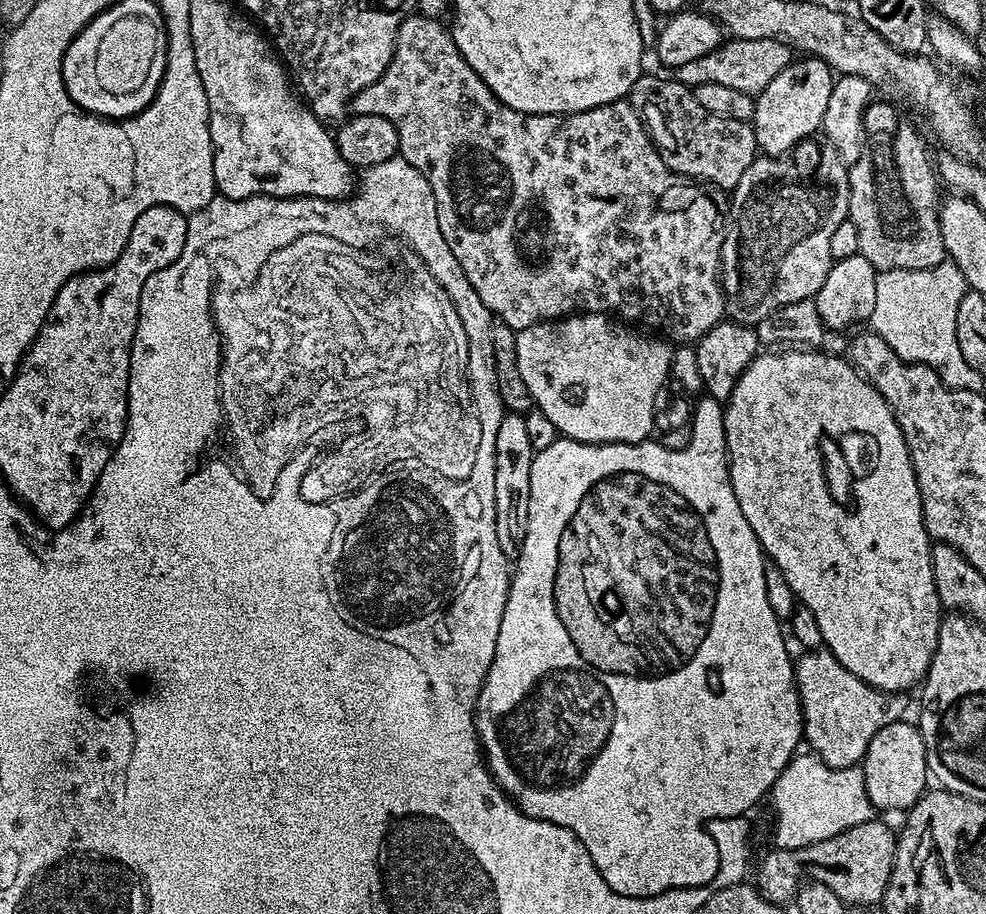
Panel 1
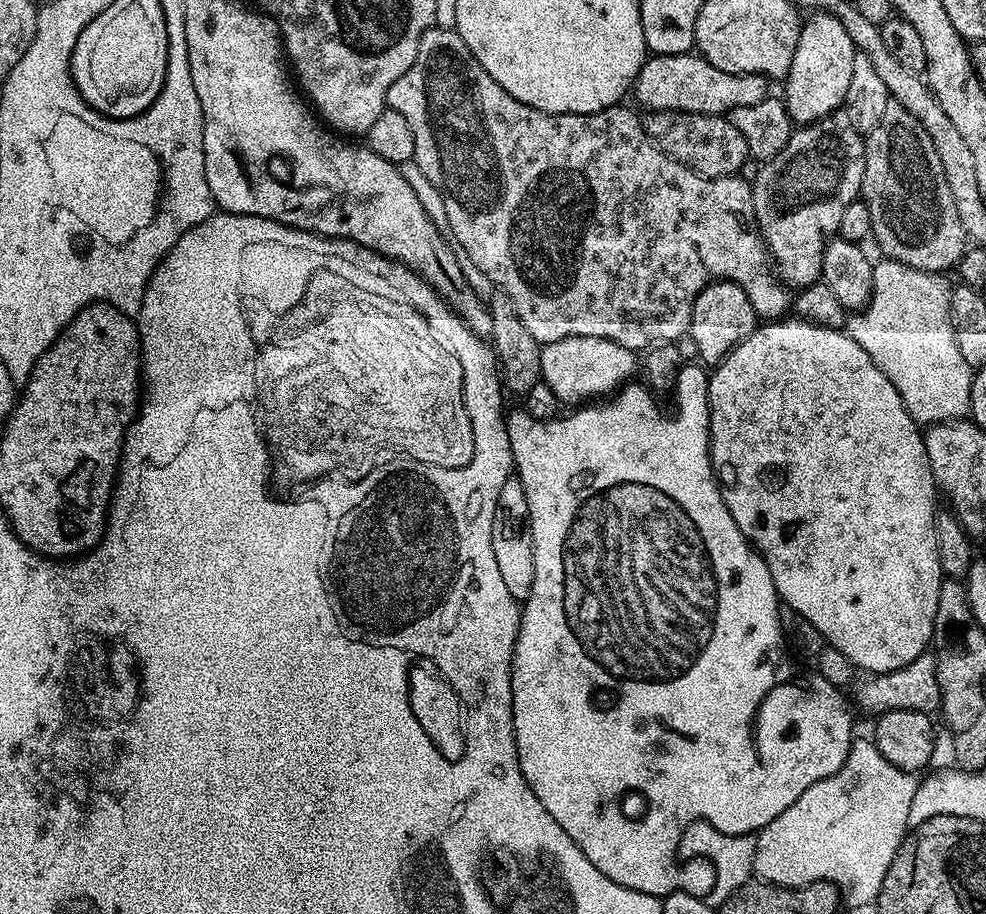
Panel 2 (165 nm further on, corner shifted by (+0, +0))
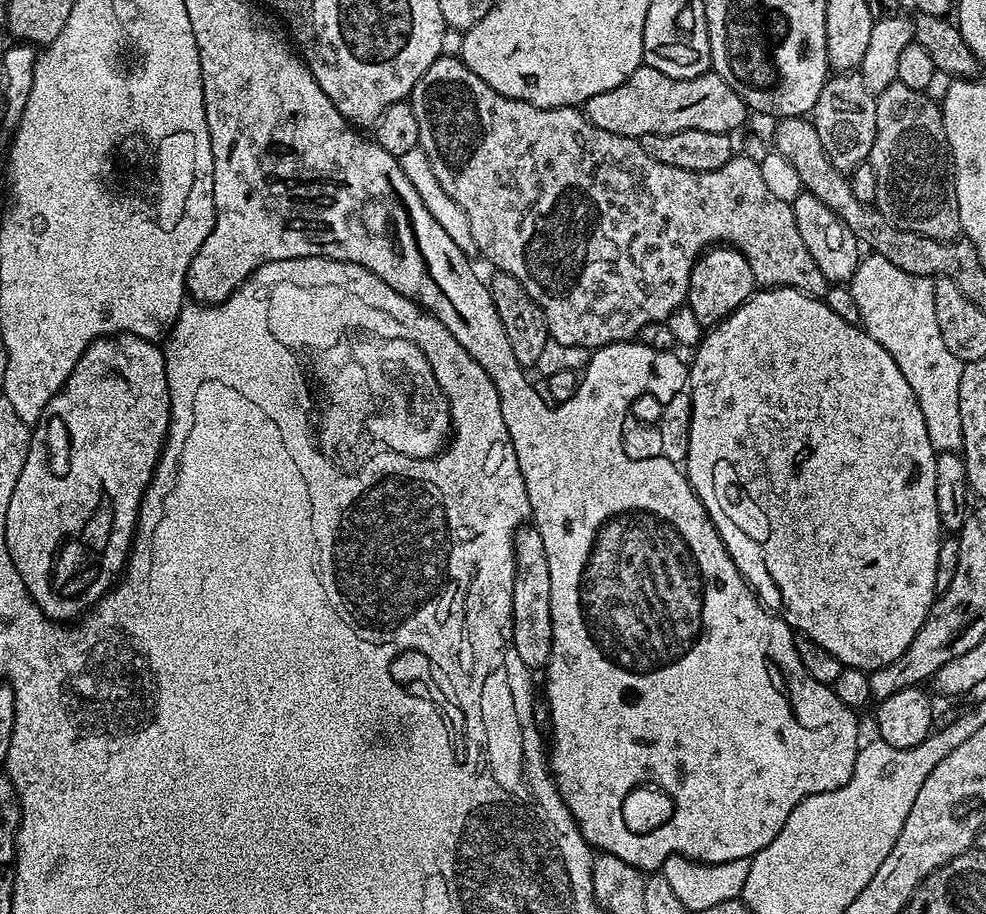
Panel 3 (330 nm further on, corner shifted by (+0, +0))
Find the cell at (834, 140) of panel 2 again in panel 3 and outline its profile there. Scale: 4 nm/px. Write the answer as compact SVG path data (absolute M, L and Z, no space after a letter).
M855 72L833 75L822 86L822 94L818 94L818 102L814 102L810 113L818 130L818 138L822 138L822 150L826 150L826 158L834 162L839 172L851 174L859 164L865 163L874 146L876 133L876 96L866 90L866 82Z

